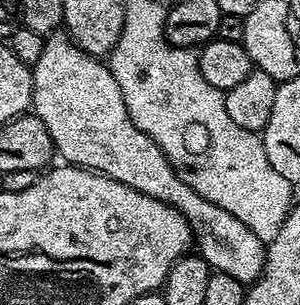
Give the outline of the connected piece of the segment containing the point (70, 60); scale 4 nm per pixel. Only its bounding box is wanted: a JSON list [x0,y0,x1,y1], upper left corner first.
[32,30,267,286]

